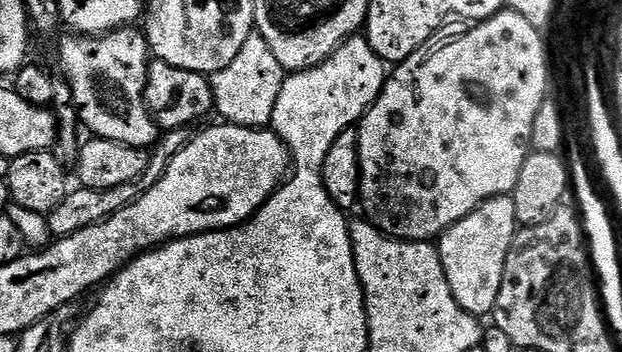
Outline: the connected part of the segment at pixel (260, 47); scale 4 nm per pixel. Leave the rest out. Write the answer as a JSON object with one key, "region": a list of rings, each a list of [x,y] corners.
{"region":[[[254,31],[243,43],[239,55],[227,63],[218,73],[212,74],[213,107],[222,122],[231,125],[242,125],[248,129],[259,129],[268,126],[273,120],[275,103],[279,99],[279,91],[283,87],[287,71],[275,59],[271,47],[267,47],[267,39]]]}

